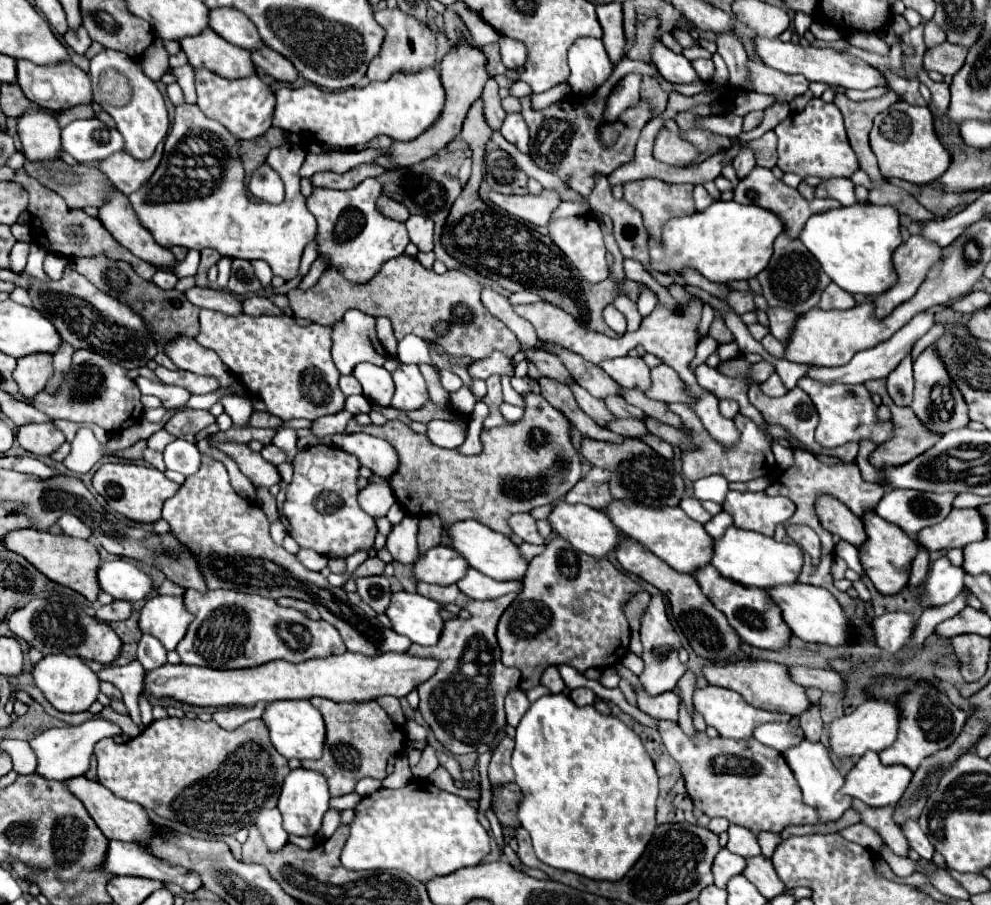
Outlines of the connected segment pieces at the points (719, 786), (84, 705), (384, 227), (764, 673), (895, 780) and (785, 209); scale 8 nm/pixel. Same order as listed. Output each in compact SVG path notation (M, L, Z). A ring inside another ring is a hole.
M658 721L658 725L668 753L682 767L694 807L708 817L726 817L730 823L742 825L754 835L760 835L762 831L780 833L788 825L816 823L816 809L802 805L794 773L776 749L766 747L756 739L710 739L706 733L698 733L690 739L670 721Z
M68 655L44 657L42 661L38 661L34 665L32 677L36 681L36 687L44 693L46 701L54 709L64 711L64 713L88 711L88 707L96 701L96 697L100 693L100 679L80 657L68 657Z
M366 179L356 189L348 191L314 189L306 201L308 211L318 221L318 233L314 239L318 257L324 257L328 267L340 271L344 279L358 285L370 281L386 261L402 255L410 243L406 225L384 217L376 209L380 193L382 185L376 179Z
M740 659L740 661L732 661L728 665L716 665L712 661L708 661L702 667L702 673L706 677L706 681L710 685L718 685L718 687L728 687L736 693L740 693L744 697L746 703L758 707L758 709L766 709L766 711L780 711L780 713L790 713L790 715L800 715L804 709L808 709L808 697L804 687L796 685L790 677L788 677L788 667L780 665L780 663L772 663L766 659Z
M868 751L848 773L844 793L872 807L896 805L912 779L904 765L882 765L878 753Z
M754 167L752 173L750 173L744 181L738 183L738 187L734 189L734 199L736 199L738 203L742 203L742 205L758 205L758 207L768 209L768 211L772 211L774 215L778 215L778 217L782 219L782 223L784 223L784 231L786 231L788 237L792 237L792 239L798 237L800 229L804 227L802 223L804 223L810 215L822 213L822 211L826 211L826 209L834 209L834 207L840 205L840 201L836 201L836 199L812 199L812 201L808 201L808 199L804 199L804 197L798 193L798 189L792 189L792 187L784 185L780 179L776 179L770 169L760 169L760 167Z

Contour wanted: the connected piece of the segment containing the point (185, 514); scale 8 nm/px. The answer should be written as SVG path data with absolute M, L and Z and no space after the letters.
M202 457L200 469L164 503L162 519L168 521L172 535L196 557L208 589L232 589L270 599L294 597L308 601L318 609L324 621L338 629L346 649L354 653L370 657L388 651L406 653L412 645L408 637L386 629L378 619L370 619L362 609L350 605L344 589L332 587L322 573L306 569L294 555L276 545L268 531L268 517L256 503L240 497L232 489L228 471L220 461Z

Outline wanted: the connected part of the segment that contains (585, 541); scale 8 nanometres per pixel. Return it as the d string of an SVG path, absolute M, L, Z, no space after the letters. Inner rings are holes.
M558 501L546 519L548 519L548 523L552 525L552 531L558 537L566 539L574 549L578 549L578 551L582 551L586 555L606 557L618 545L618 531L612 525L612 521L608 519L608 515L604 511L600 511L600 509L592 509L592 507L580 505L580 503L570 505L566 501Z

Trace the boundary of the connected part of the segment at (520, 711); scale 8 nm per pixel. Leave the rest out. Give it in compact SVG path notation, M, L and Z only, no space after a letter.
M515 687L510 689L508 697L506 697L506 722L510 727L518 727L524 713L528 711L530 707L530 701L526 697L524 691L520 691L520 688Z

